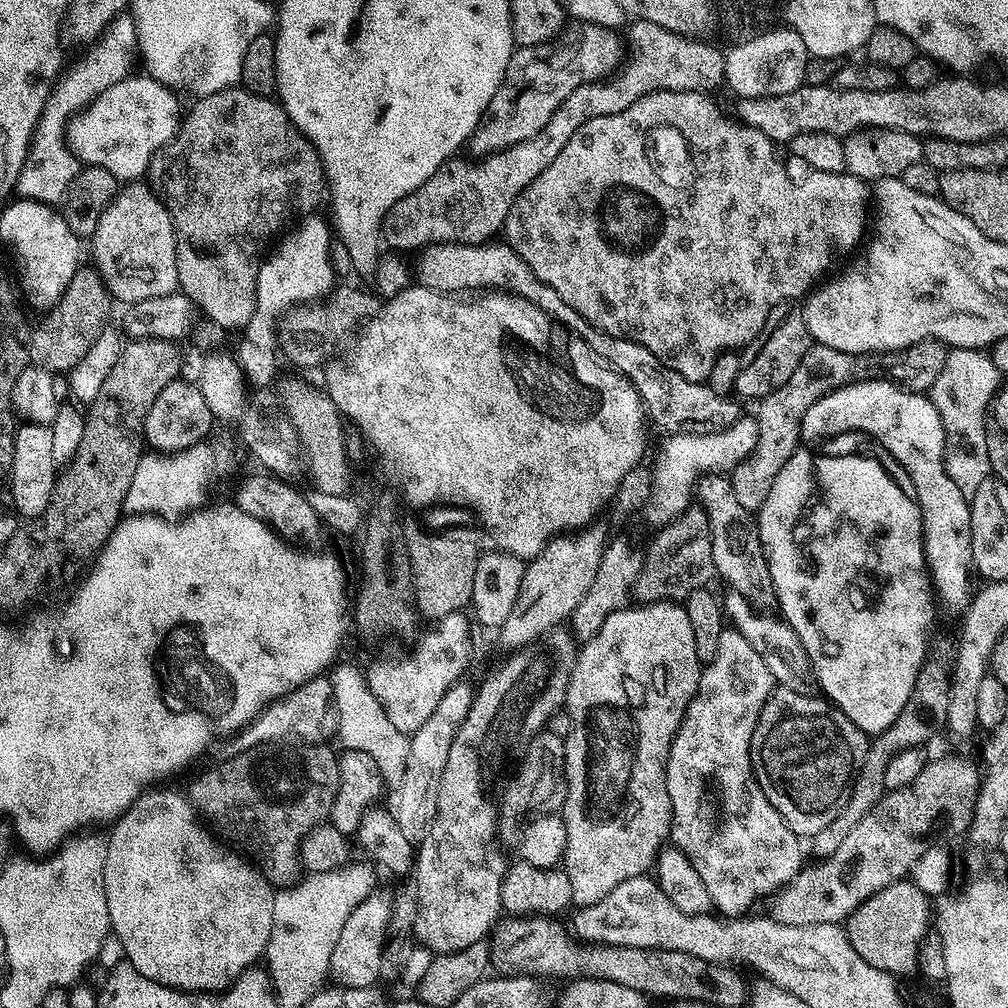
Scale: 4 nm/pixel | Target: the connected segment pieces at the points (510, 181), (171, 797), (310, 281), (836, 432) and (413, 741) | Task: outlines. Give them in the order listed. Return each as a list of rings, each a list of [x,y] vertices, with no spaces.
[[[639,20],[635,21],[633,25],[634,60],[630,66],[625,65],[619,74],[613,75],[603,82],[578,86],[578,90],[574,90],[574,94],[570,94],[564,99],[562,106],[558,106],[558,110],[554,110],[550,122],[546,122],[546,126],[534,138],[521,144],[514,144],[509,148],[489,152],[483,158],[476,158],[480,160],[453,158],[446,161],[433,176],[426,178],[426,182],[422,182],[422,186],[418,186],[418,190],[406,194],[398,202],[394,202],[394,206],[390,206],[390,210],[384,215],[383,243],[387,247],[389,244],[392,247],[389,249],[395,250],[397,253],[409,254],[408,252],[415,253],[430,244],[483,244],[491,241],[495,237],[492,235],[495,232],[497,235],[503,229],[506,218],[510,214],[514,202],[522,194],[522,190],[526,190],[526,186],[530,186],[530,182],[534,182],[534,178],[538,178],[538,174],[542,174],[542,170],[546,170],[546,166],[550,166],[550,162],[554,162],[554,158],[558,158],[558,154],[562,154],[562,146],[566,146],[566,142],[570,142],[570,138],[574,138],[578,126],[590,122],[590,118],[606,118],[606,114],[622,114],[622,110],[626,110],[626,106],[634,106],[634,102],[638,102],[638,98],[651,92],[700,91],[711,93],[712,88],[721,87],[725,83],[725,53],[721,49],[716,49],[712,44],[704,44],[708,42],[700,38],[674,34],[654,22]]]
[[[148,790],[144,795],[137,796],[132,801],[132,805],[111,825],[109,831],[109,848],[106,850],[105,862],[105,892],[106,906],[110,910],[110,922],[112,923],[111,931],[122,942],[125,961],[132,964],[134,970],[138,970],[138,974],[142,974],[162,986],[178,988],[183,992],[223,992],[244,971],[253,967],[259,961],[256,960],[259,956],[261,959],[267,953],[270,934],[274,926],[276,892],[255,863],[249,862],[239,851],[233,850],[227,843],[221,842],[205,827],[187,795],[180,793],[179,796],[176,792],[156,791],[160,790]]]
[[[313,214],[299,221],[297,234],[292,240],[292,270],[280,270],[278,274],[278,256],[266,256],[260,265],[258,286],[256,287],[256,312],[242,336],[246,342],[240,346],[238,359],[245,379],[252,385],[268,385],[276,374],[280,355],[276,342],[278,319],[288,309],[297,304],[316,302],[328,295],[337,283],[338,277],[331,266],[331,248],[334,232],[329,221]]]
[[[857,380],[855,384],[847,384],[818,398],[818,402],[814,402],[810,410],[806,410],[802,429],[805,441],[824,440],[827,436],[840,436],[843,432],[865,432],[866,435],[873,436],[904,467],[905,474],[912,479],[911,491],[920,508],[920,522],[924,528],[924,563],[931,587],[939,603],[940,600],[944,604],[967,601],[973,591],[972,576],[974,577],[968,509],[970,500],[962,494],[962,490],[958,490],[954,478],[950,478],[950,474],[944,469],[944,427],[931,399],[918,392],[909,392],[907,388],[901,388],[890,380]]]
[[[457,682],[442,694],[442,702],[438,702],[438,707],[422,726],[418,726],[416,732],[411,733],[408,741],[408,753],[406,754],[406,770],[402,773],[402,782],[398,782],[391,789],[392,792],[386,801],[386,807],[390,815],[393,816],[394,822],[397,823],[398,829],[402,830],[403,837],[410,845],[418,846],[428,836],[428,830],[432,827],[436,817],[436,807],[438,806],[438,782],[442,782],[442,770],[446,770],[446,758],[450,758],[450,742],[454,742],[456,729],[462,726],[466,714],[472,705],[473,689],[467,688],[464,682]]]

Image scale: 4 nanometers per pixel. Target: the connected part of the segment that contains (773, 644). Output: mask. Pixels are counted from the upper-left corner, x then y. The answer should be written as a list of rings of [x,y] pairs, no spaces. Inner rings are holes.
[[[729,591],[728,597],[723,597],[722,607],[729,617],[736,619],[734,624],[735,631],[742,634],[742,638],[746,638],[746,642],[750,642],[750,646],[754,646],[754,650],[758,650],[758,658],[762,658],[762,662],[766,662],[766,670],[770,670],[773,681],[779,687],[786,690],[794,690],[794,694],[802,694],[803,696],[817,695],[818,685],[816,683],[816,671],[812,669],[810,662],[810,654],[806,654],[806,646],[802,646],[802,638],[798,638],[798,634],[794,634],[794,630],[789,626],[783,618],[776,616],[763,616],[763,611],[757,610],[751,600],[736,593]]]

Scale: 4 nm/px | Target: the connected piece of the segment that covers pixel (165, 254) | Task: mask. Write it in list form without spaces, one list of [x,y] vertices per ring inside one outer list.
[[[128,182],[117,191],[106,206],[98,226],[90,237],[92,244],[91,263],[99,272],[108,294],[113,301],[121,300],[124,306],[137,304],[146,298],[169,296],[178,288],[178,258],[176,257],[176,231],[166,206],[153,193],[147,183]]]

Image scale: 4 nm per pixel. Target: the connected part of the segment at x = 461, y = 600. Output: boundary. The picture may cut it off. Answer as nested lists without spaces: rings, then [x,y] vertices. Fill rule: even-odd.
[[[405,519],[404,545],[412,571],[412,598],[421,617],[439,622],[451,612],[467,609],[472,603],[474,570],[482,559],[476,540],[464,528],[448,528],[445,532],[423,532],[414,521]]]

